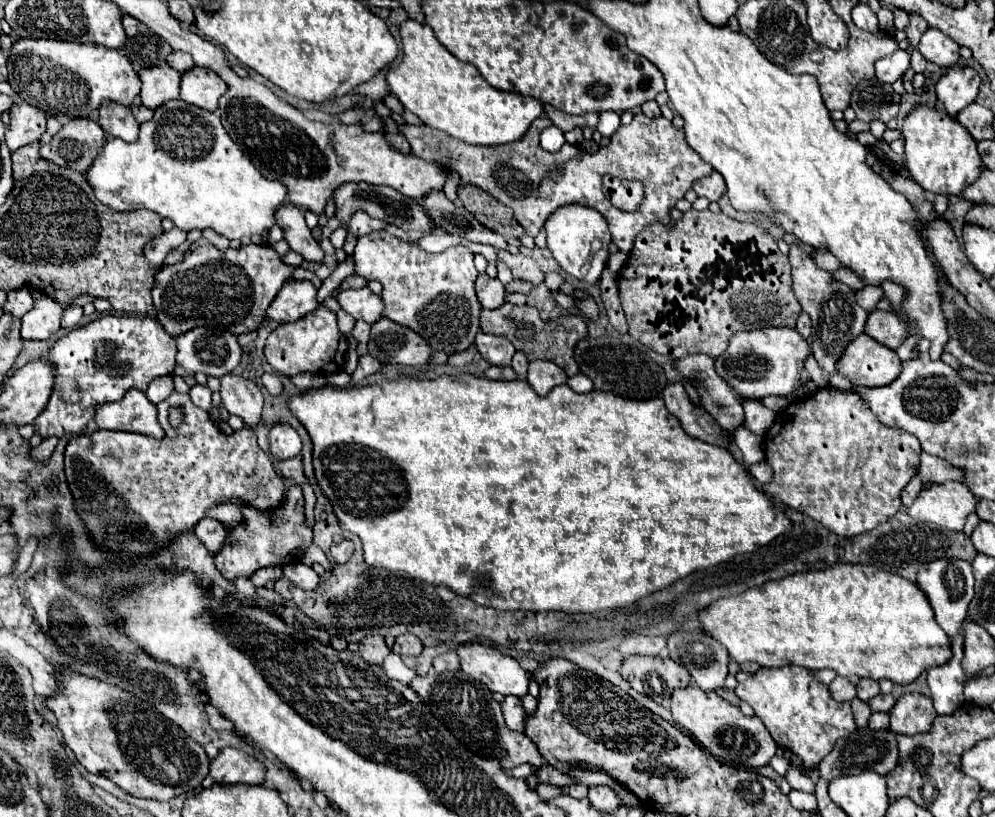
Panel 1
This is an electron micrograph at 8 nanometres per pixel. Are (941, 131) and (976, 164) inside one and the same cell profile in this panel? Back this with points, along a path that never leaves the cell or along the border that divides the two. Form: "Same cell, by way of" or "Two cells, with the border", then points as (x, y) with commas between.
Same cell, by way of (955, 156)

